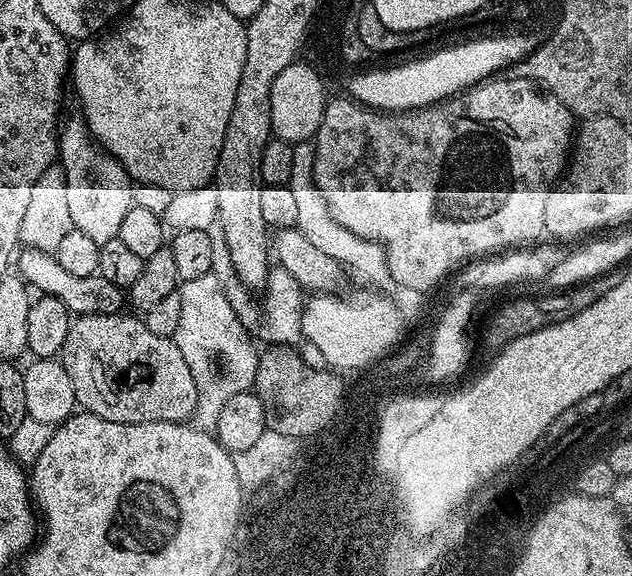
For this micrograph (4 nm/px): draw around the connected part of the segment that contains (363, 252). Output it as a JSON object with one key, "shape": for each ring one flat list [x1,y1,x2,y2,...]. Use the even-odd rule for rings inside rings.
{"shape":[[299,142,294,145,293,167,288,182,290,190,297,201,298,229,303,236,308,237,313,248,320,249,325,256,337,260,340,265,355,270,371,282,387,282,387,253,375,242,365,240,356,233,342,228,331,216,327,205,318,189,315,187,315,150,312,143]]}

